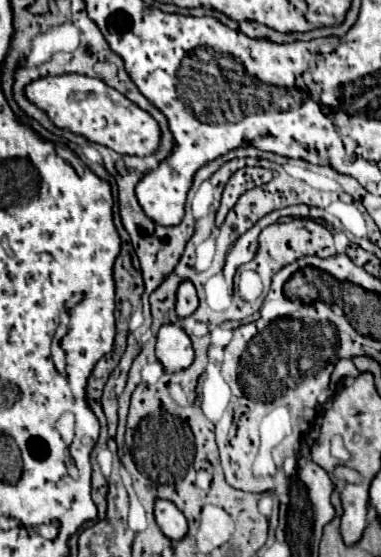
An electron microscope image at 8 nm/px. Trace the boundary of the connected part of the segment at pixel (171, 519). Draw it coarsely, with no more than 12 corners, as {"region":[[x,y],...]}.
{"region":[[169,500],[155,502],[155,520],[169,540],[187,534],[183,512]]}

